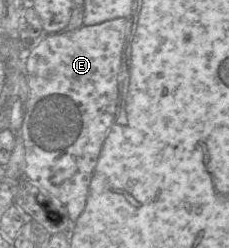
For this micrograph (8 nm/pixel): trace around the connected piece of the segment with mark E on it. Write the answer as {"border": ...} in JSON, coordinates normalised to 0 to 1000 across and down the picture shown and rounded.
{"border":[[[524,69],[454,85],[445,93],[371,105],[328,121],[279,121],[262,133],[197,137],[153,190],[127,202],[109,250],[109,298],[118,306],[127,391],[118,444],[105,464],[100,500],[74,544],[100,569],[109,601],[109,690],[105,710],[153,742],[175,766],[197,766],[210,782],[249,798],[293,843],[297,871],[314,895],[362,863],[380,827],[393,774],[397,730],[432,645],[445,593],[467,540],[493,500],[515,427],[520,319],[533,266],[533,242],[559,161],[563,77]]]}

